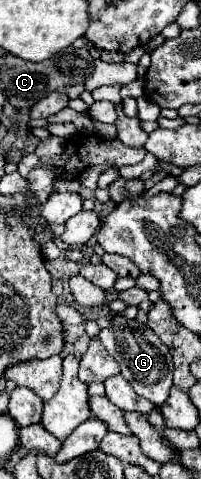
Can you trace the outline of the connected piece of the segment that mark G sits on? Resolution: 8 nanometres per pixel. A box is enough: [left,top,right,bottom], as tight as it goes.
[99,318,173,408]

